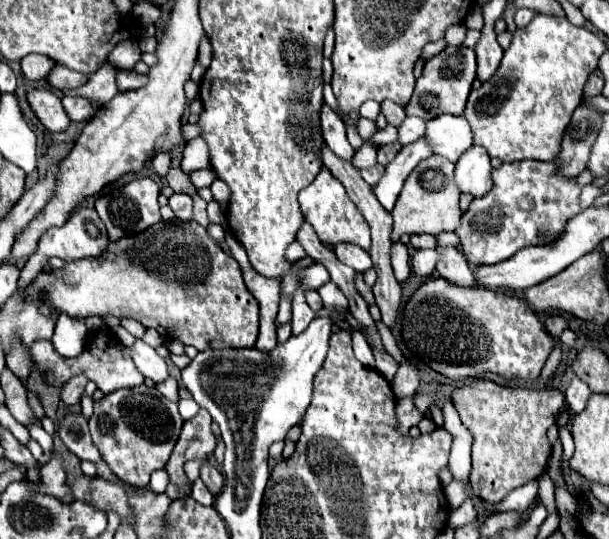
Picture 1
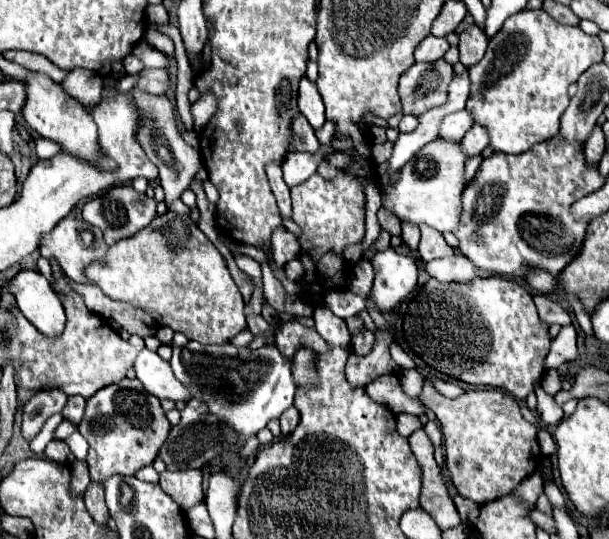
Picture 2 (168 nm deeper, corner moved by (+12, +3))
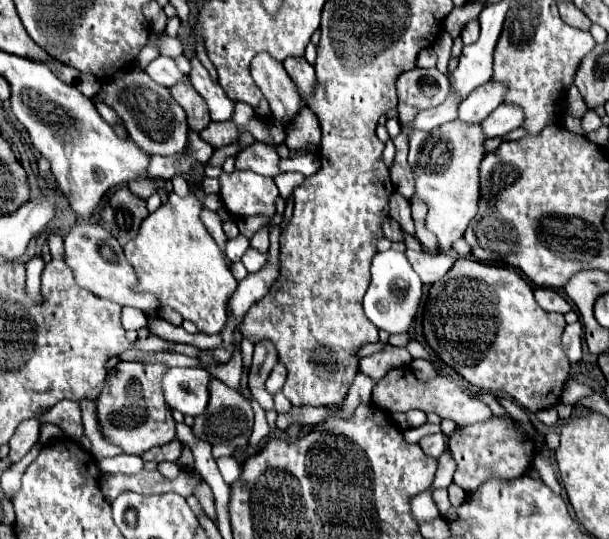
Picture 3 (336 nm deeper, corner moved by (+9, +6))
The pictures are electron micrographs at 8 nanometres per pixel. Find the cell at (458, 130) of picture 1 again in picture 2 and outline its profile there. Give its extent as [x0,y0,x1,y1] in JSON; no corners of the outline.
[440,108,472,140]

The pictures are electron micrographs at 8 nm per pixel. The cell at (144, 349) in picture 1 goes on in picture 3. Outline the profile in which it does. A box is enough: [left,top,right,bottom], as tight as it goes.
[161,367,209,415]

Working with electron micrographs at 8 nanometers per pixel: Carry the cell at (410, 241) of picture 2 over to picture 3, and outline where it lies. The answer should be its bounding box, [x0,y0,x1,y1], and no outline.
[389,193,413,235]

